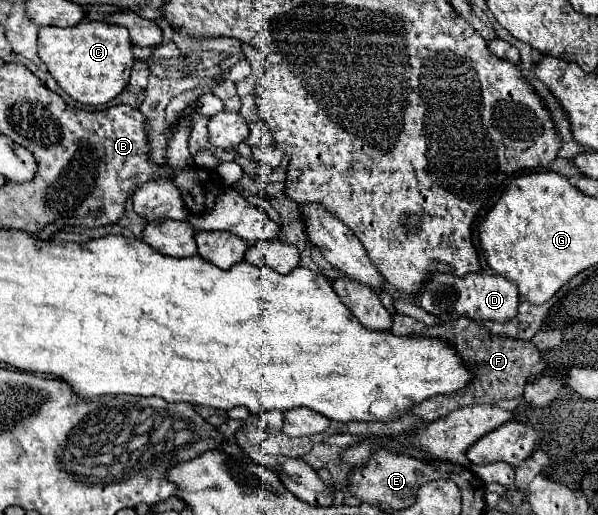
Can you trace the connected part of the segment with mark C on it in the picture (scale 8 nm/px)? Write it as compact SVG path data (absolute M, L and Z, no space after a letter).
M86 19L74 27L40 27L38 55L58 85L82 105L102 105L122 93L134 65L128 29Z

